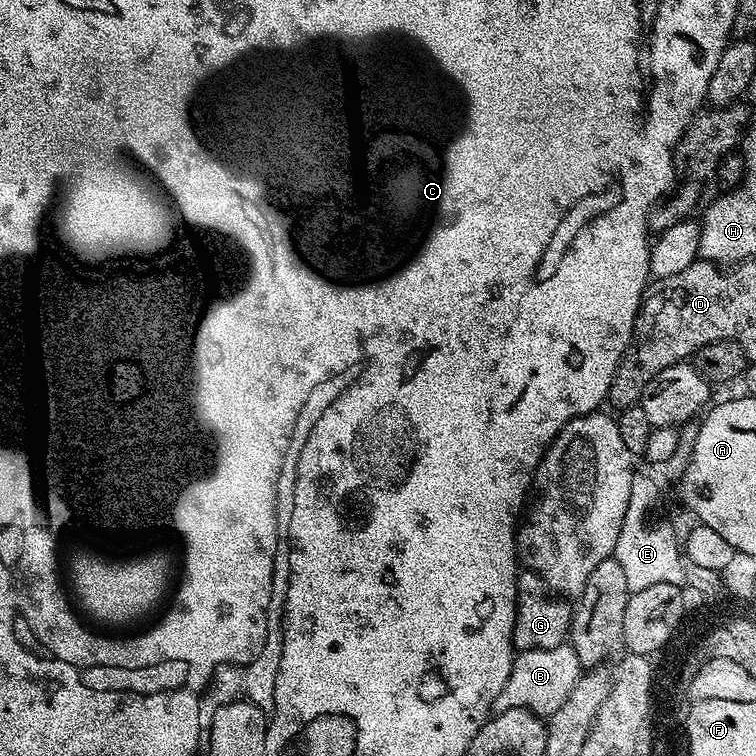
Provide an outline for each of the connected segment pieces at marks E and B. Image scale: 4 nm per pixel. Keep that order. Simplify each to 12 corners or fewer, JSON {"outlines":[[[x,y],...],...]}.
{"outlines":[[[633,475],[613,552],[629,591],[678,585],[682,548],[648,518],[662,490]],[[567,643],[516,652],[496,712],[547,718],[582,675]]]}

